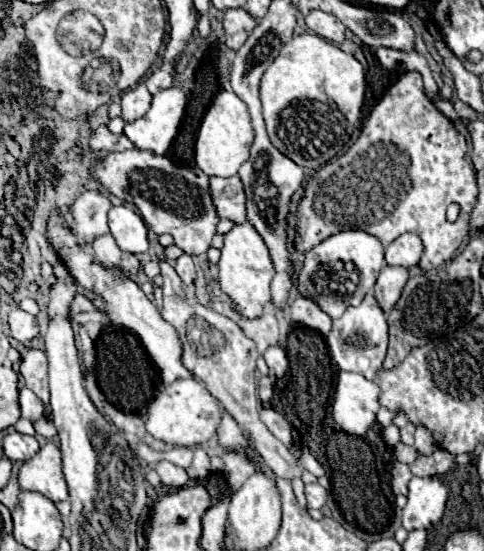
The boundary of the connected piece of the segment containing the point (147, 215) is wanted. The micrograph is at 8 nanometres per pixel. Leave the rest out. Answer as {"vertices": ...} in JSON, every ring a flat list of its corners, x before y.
{"vertices":[[133,148,107,154,93,176,119,200,135,204,155,234,171,234,185,254,203,254,211,248,219,218,209,194,209,176,197,166,179,166,169,156]]}

